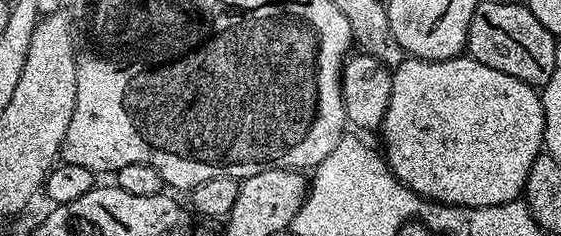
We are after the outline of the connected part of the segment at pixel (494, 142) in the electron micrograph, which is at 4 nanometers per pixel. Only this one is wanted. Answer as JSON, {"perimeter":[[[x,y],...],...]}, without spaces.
{"perimeter":[[[458,55],[442,61],[424,61],[421,57],[406,56],[405,60],[392,70],[392,74],[391,99],[383,126],[383,134],[385,133],[383,156],[389,162],[390,171],[407,188],[424,197],[426,201],[437,201],[440,205],[455,205],[462,209],[491,207],[499,203],[516,201],[522,196],[525,180],[531,171],[531,163],[537,154],[542,152],[545,139],[545,116],[541,106],[541,94],[534,86],[523,83],[511,75],[503,75],[503,71],[495,71],[468,55]]]}

